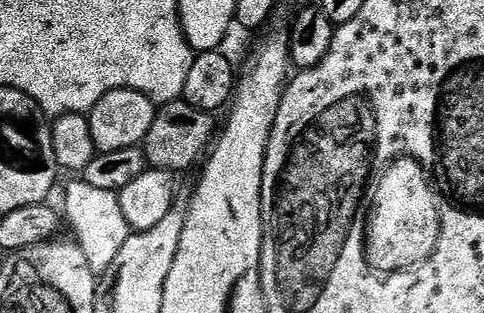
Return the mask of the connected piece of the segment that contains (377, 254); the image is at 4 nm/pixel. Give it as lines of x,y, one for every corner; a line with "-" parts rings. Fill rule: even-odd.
405,156
395,159
381,178
368,212
366,227
367,262
375,273
398,273
413,269
430,258
439,244
442,218
439,216
438,196
426,170
414,158

